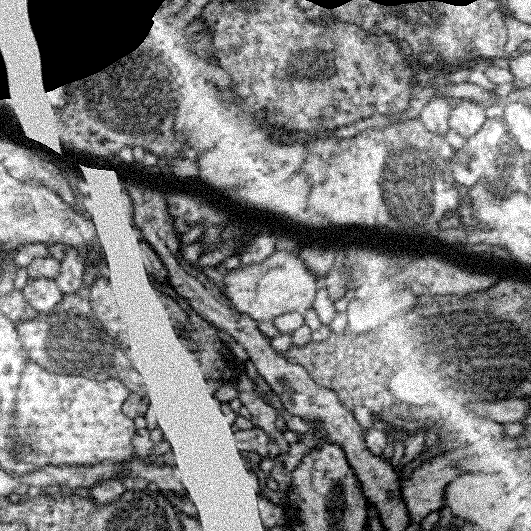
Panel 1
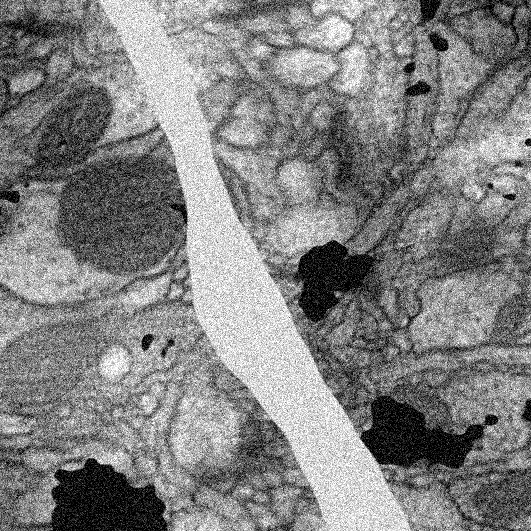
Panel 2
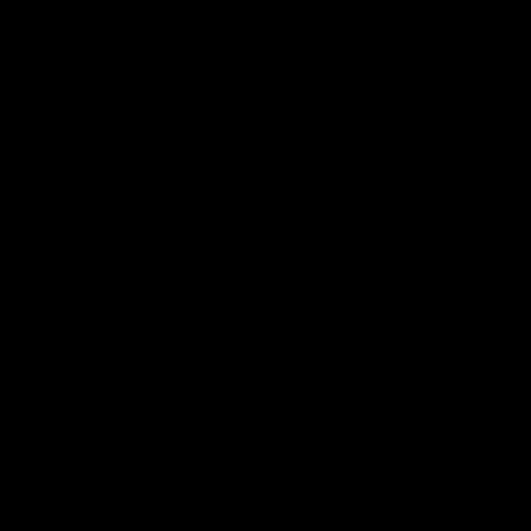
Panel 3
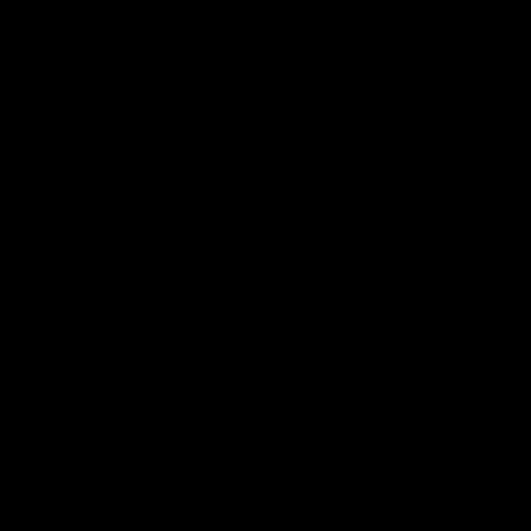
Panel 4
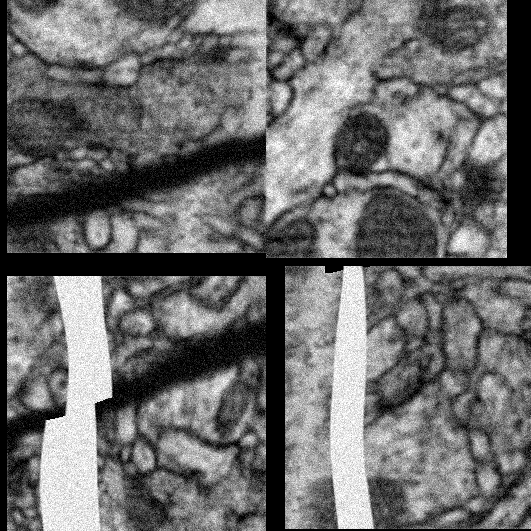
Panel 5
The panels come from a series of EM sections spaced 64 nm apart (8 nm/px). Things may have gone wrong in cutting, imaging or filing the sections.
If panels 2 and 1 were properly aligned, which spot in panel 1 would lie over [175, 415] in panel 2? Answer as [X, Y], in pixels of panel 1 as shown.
[351, 467]

